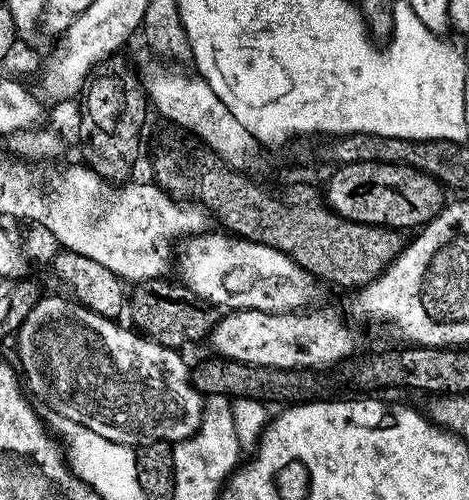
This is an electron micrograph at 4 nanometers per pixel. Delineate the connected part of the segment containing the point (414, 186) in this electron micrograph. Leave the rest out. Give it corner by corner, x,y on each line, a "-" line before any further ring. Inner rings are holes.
356,162
335,167
331,172
334,173
324,187
325,202
340,218
352,222
395,230
418,230
438,215
448,200
443,185
436,178
406,164

